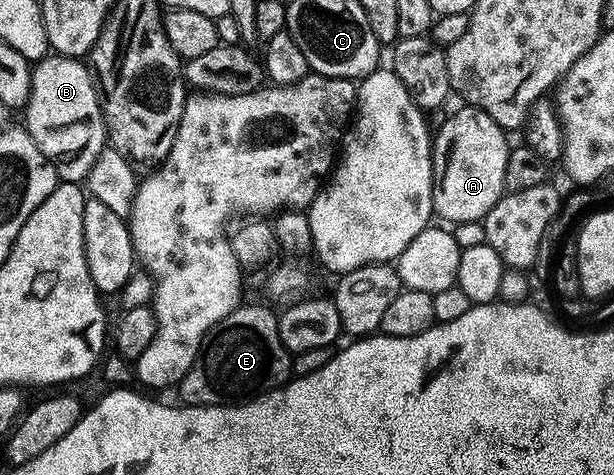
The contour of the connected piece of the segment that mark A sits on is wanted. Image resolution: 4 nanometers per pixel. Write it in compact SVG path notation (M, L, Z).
M461 107L458 113L453 113L445 122L441 125L441 130L436 130L435 136L431 141L431 156L433 158L433 212L439 218L449 221L445 223L460 223L463 221L480 221L484 222L485 216L491 211L491 207L495 207L495 203L505 193L505 184L503 183L503 171L507 171L507 155L511 148L510 142L505 142L507 137L506 130L502 129L501 126L496 125L491 119L491 115L487 115L481 109L475 109L472 107Z

